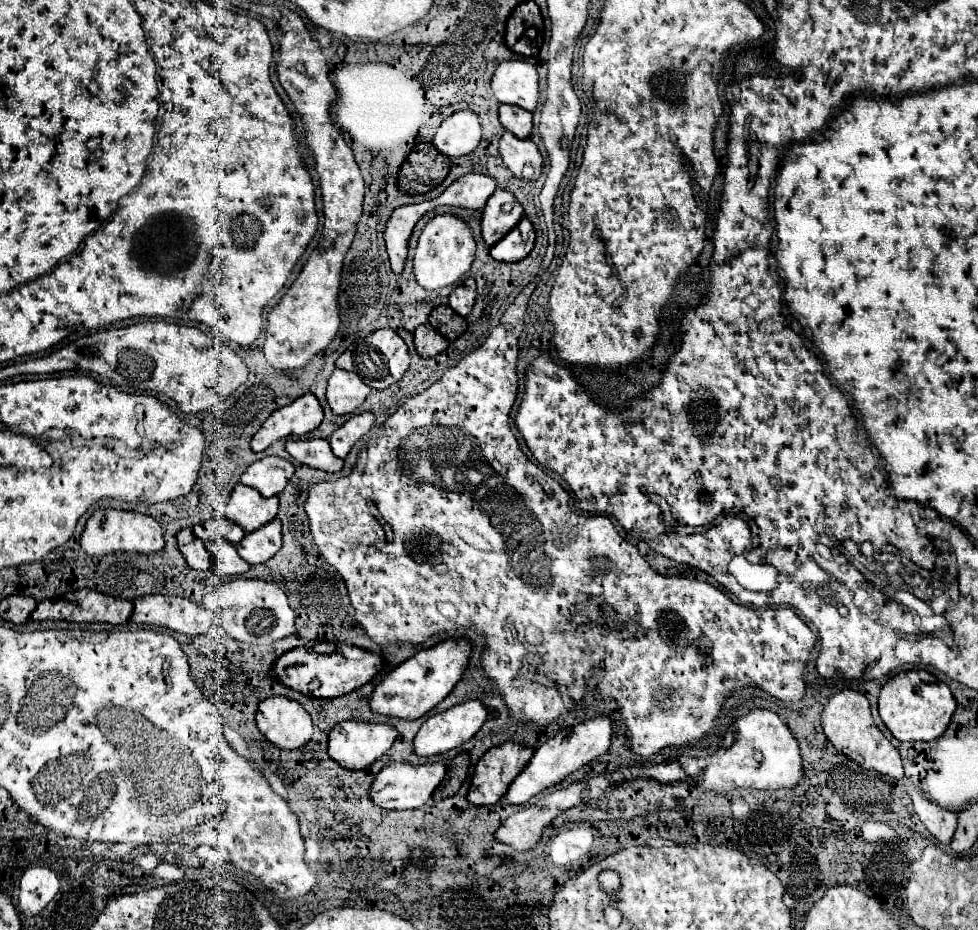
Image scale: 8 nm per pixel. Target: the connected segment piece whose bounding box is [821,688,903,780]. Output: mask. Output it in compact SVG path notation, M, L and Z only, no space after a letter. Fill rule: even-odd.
M841 690L833 694L821 712L821 726L827 740L851 760L859 760L863 768L877 770L889 778L903 778L903 766L899 758L899 750L883 736L883 732L875 726L869 710L869 700L855 690Z

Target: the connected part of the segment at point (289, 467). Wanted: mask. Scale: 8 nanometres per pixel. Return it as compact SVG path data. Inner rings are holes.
M267 456L263 460L253 462L241 476L241 484L251 486L259 490L263 498L271 498L283 492L287 482L293 478L293 464L277 458L277 456Z

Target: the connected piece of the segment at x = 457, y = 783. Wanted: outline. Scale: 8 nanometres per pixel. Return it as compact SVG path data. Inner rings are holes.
M463 752L463 754L459 754L459 756L449 764L443 782L441 782L439 788L433 792L433 798L435 798L435 800L443 800L443 798L447 798L447 796L453 796L453 794L461 788L463 780L467 778L467 772L469 772L469 762L471 762L469 754Z

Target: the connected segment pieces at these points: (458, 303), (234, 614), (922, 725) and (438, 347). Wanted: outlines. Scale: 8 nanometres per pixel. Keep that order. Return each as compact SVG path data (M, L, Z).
M469 278L449 294L449 306L459 314L467 316L475 304L475 280Z
M237 578L227 584L217 586L211 594L203 598L201 604L213 610L215 602L219 604L221 626L231 638L237 638L241 642L251 640L251 644L271 644L295 632L295 614L289 606L285 592L275 582Z
M909 670L895 674L881 688L879 694L879 714L889 732L901 742L939 738L947 730L953 712L955 712L955 698L949 686L925 670Z
M423 324L423 326L417 328L417 332L415 332L415 348L417 348L419 356L423 356L423 358L437 356L437 354L445 352L447 346L449 346L449 342L439 332L435 332L429 324Z

